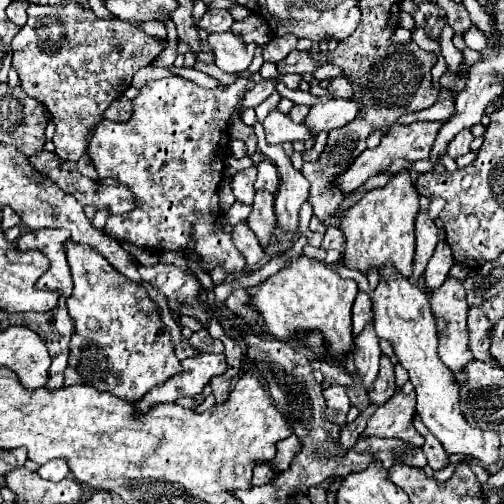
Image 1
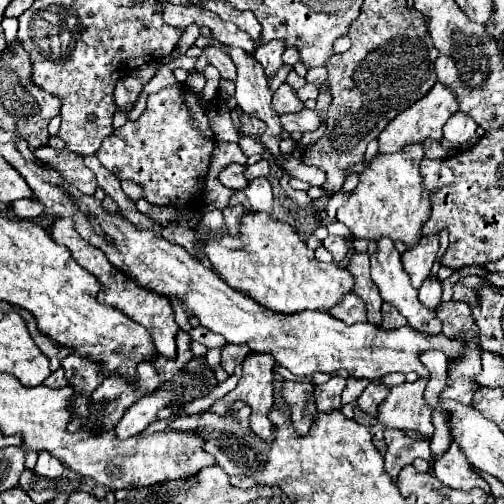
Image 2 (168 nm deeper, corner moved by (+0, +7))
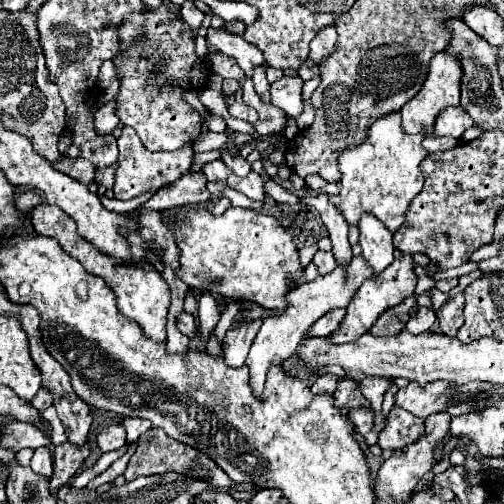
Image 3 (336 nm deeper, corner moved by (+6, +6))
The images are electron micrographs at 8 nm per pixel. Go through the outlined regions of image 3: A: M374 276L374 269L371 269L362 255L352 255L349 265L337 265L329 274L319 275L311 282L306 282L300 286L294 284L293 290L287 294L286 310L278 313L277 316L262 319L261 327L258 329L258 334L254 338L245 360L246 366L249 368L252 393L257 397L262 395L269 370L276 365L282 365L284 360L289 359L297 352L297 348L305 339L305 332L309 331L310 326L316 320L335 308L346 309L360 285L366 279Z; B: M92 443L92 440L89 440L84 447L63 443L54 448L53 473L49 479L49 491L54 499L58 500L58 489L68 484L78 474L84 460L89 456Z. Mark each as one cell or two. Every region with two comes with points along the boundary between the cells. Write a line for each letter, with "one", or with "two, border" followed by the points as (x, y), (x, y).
A: one
B: one

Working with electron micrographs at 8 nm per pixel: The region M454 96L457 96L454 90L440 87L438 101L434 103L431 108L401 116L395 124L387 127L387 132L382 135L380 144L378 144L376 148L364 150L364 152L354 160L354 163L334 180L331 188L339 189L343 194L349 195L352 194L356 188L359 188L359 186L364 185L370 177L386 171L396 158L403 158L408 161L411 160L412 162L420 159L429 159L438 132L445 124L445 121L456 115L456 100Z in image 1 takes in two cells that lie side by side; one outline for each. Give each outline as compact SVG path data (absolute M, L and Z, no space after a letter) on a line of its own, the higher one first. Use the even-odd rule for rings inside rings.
M440 87L438 101L431 108L427 108L424 111L408 113L405 116L401 116L398 122L410 123L416 120L445 122L450 117L456 115L456 100L454 96L457 96L454 90Z
M416 120L410 123L400 123L397 121L395 124L391 124L391 126L387 127L387 132L382 135L380 144L376 148L364 150L354 160L354 163L334 180L331 188L339 189L343 194L349 195L356 188L359 188L359 186L364 185L370 177L386 171L396 158L403 158L412 162L420 159L429 159L438 132L444 124L445 122L422 120Z

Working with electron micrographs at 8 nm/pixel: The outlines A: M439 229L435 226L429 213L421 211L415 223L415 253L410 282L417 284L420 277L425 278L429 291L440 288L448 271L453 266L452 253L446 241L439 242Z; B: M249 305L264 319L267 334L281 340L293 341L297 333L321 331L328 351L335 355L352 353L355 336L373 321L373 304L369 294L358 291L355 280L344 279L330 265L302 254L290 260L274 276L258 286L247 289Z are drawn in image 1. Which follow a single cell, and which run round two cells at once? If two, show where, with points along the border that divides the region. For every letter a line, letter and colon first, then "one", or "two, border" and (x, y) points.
A: two, border (439, 242), (435, 246), (423, 274)
B: two, border (359, 291), (351, 305), (351, 334), (354, 337)

